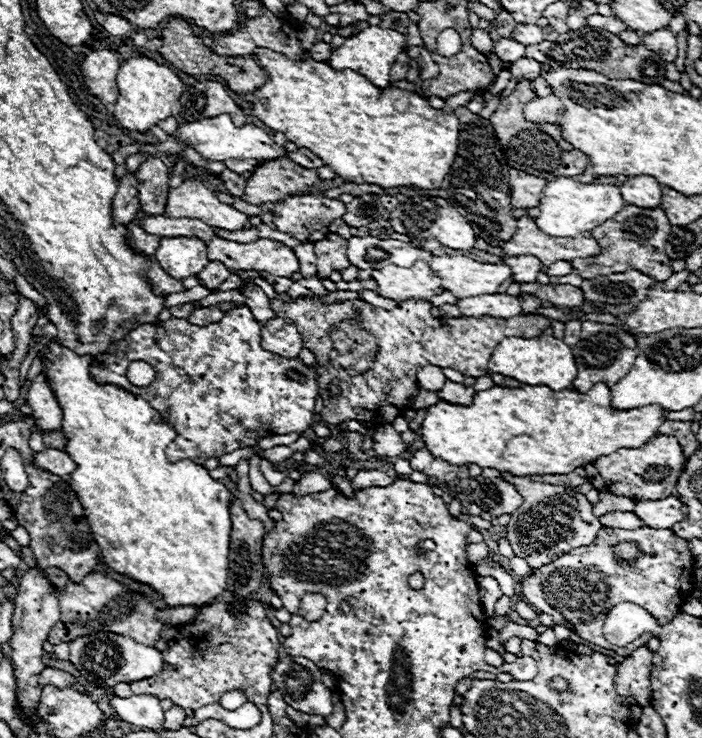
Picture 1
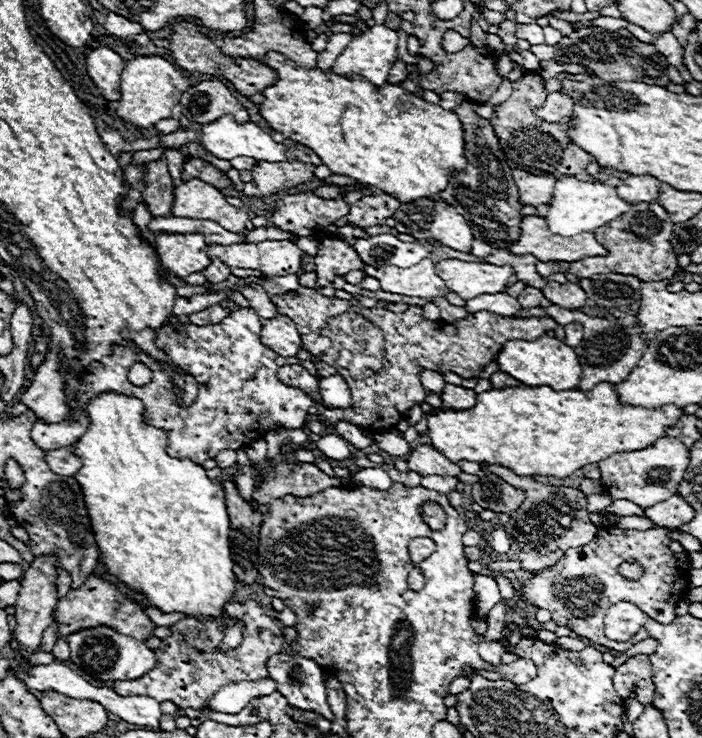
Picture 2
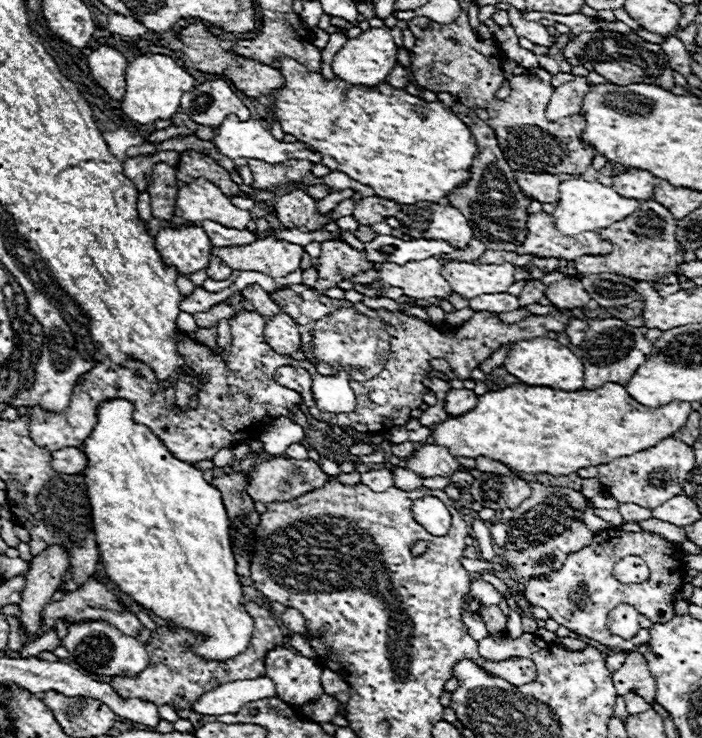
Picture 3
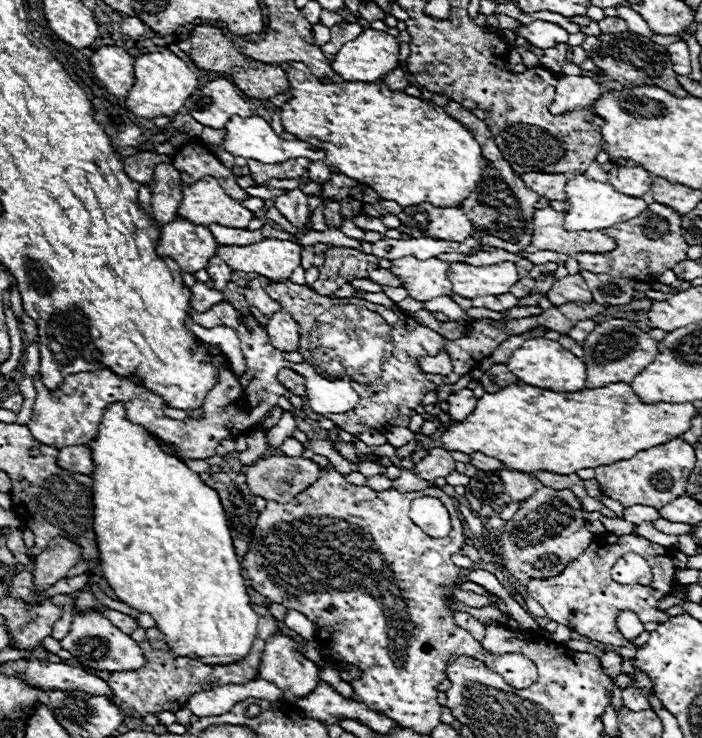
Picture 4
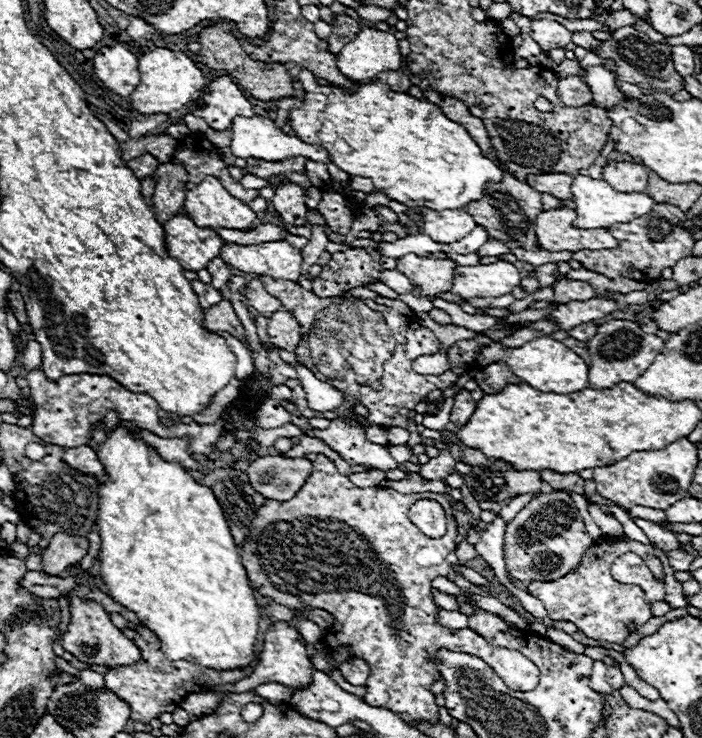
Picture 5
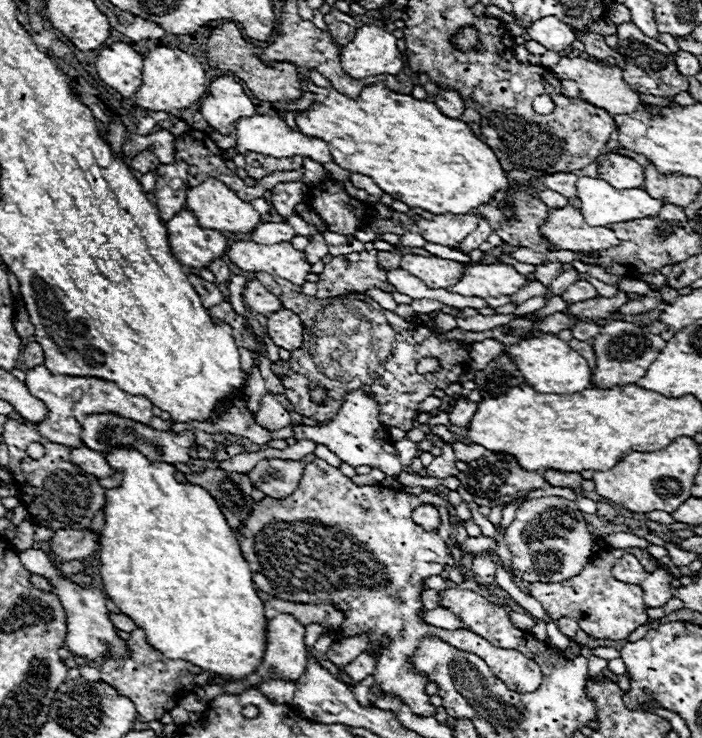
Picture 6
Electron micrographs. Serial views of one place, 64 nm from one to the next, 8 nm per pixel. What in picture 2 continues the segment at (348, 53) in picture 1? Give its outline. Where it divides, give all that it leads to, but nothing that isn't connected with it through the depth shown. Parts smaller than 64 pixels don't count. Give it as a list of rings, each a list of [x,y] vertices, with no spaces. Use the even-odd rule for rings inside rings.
[[[372,26],[354,36],[336,58],[332,72],[346,76],[358,74],[374,86],[388,82],[388,72],[398,60],[398,34],[386,26]]]

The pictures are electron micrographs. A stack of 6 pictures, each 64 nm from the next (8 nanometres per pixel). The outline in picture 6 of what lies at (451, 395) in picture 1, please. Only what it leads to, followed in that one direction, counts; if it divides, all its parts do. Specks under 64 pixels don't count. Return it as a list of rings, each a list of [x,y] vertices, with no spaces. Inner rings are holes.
[[[458,398],[456,404],[454,404],[454,408],[452,408],[452,412],[450,412],[450,424],[466,428],[470,424],[476,408],[478,408],[476,402],[472,402],[468,398]]]

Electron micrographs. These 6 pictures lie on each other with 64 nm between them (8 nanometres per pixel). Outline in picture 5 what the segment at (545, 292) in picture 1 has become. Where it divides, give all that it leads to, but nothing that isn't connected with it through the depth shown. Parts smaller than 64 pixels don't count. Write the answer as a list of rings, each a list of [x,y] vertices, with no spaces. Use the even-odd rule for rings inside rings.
[[[558,280],[554,284],[554,302],[556,304],[566,304],[566,302],[572,302],[572,300],[578,300],[578,302],[586,302],[594,298],[594,290],[588,282],[582,282],[582,280]]]

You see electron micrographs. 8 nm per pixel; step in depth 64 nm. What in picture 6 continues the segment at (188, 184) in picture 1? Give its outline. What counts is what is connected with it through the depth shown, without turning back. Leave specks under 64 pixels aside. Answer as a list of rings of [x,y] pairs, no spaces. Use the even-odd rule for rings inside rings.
[[[206,178],[200,186],[188,188],[186,190],[186,208],[192,210],[192,214],[198,218],[198,224],[202,228],[212,228],[218,232],[238,230],[238,234],[248,234],[260,222],[258,212],[248,202],[240,200],[228,186],[224,186],[216,178]]]

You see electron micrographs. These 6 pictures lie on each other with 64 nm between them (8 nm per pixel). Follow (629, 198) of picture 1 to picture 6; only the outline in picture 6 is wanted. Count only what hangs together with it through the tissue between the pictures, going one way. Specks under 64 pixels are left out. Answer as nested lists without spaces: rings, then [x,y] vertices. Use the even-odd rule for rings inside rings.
[[[614,152],[606,154],[606,158],[598,164],[598,174],[618,190],[644,188],[644,168],[636,160]]]

